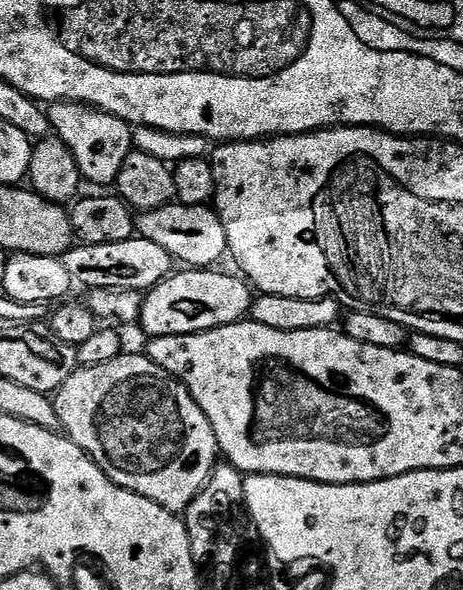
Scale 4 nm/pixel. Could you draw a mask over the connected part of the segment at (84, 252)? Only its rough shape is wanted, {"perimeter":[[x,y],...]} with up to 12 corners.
{"perimeter":[[133,236],[73,245],[77,287],[147,292],[174,273],[166,248]]}

